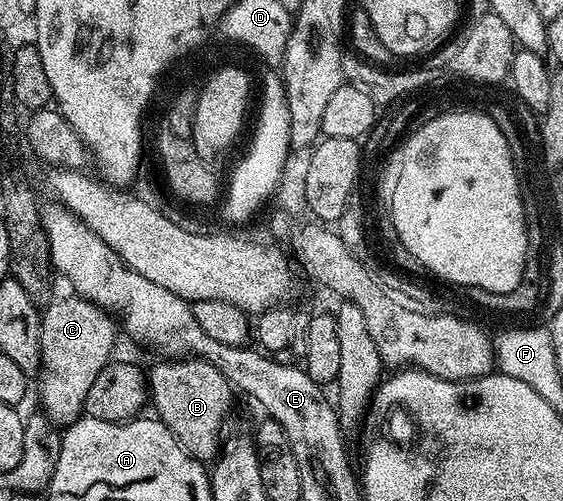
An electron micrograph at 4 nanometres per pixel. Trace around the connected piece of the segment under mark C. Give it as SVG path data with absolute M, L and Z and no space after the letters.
M69 293L66 299L57 299L46 311L39 315L41 324L41 366L35 379L35 391L41 398L40 410L54 425L68 425L82 418L84 412L84 399L87 391L95 382L101 370L108 366L114 358L113 346L117 343L119 327L114 316L103 307L96 307L89 299L82 299L76 293Z

